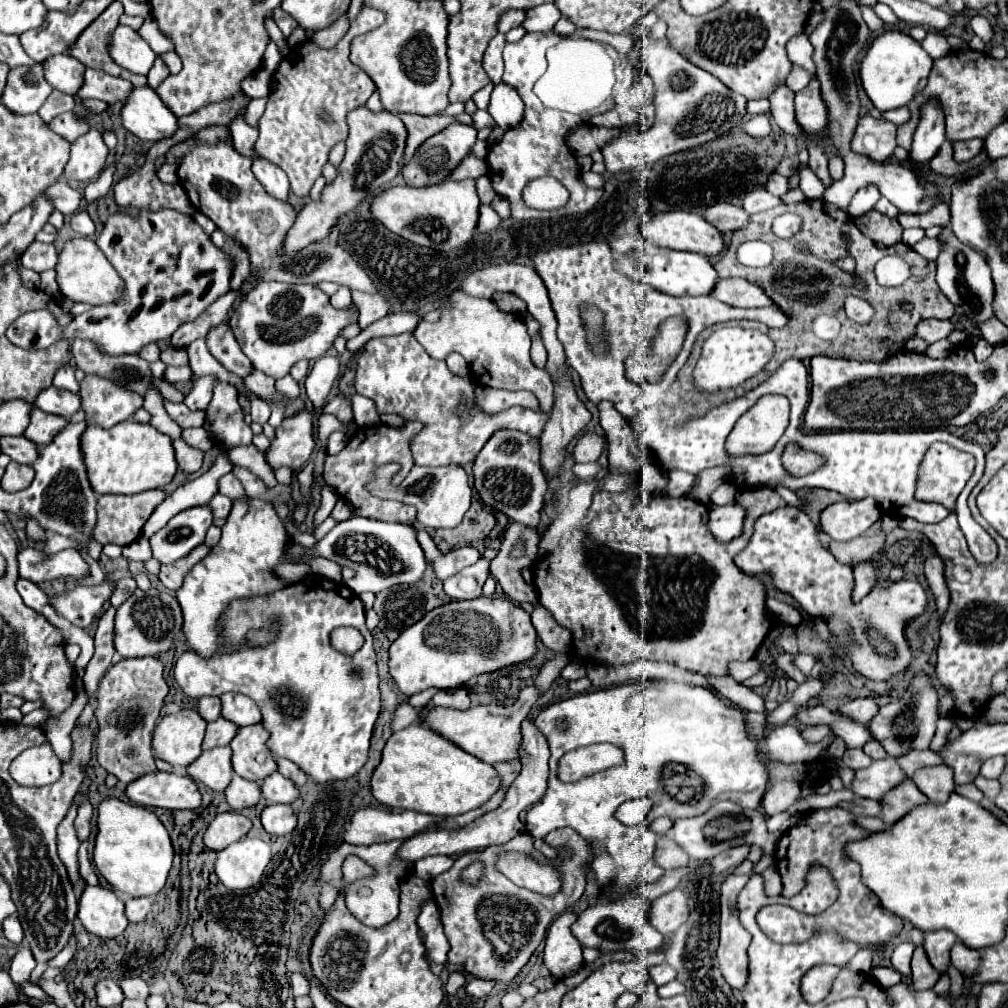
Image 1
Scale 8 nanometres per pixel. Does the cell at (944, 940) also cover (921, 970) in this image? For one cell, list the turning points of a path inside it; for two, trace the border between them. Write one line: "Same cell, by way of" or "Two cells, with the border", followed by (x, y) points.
Two cells, with the border (923, 946), (924, 950), (926, 951), (926, 956), (930, 961), (930, 964), (936, 970), (938, 970), (938, 972), (941, 975)

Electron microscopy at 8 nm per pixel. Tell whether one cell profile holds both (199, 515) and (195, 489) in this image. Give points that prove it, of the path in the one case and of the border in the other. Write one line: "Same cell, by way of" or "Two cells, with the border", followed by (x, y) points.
Two cells, with the border (149, 539), (158, 530), (166, 526), (176, 514), (194, 506), (209, 504)

